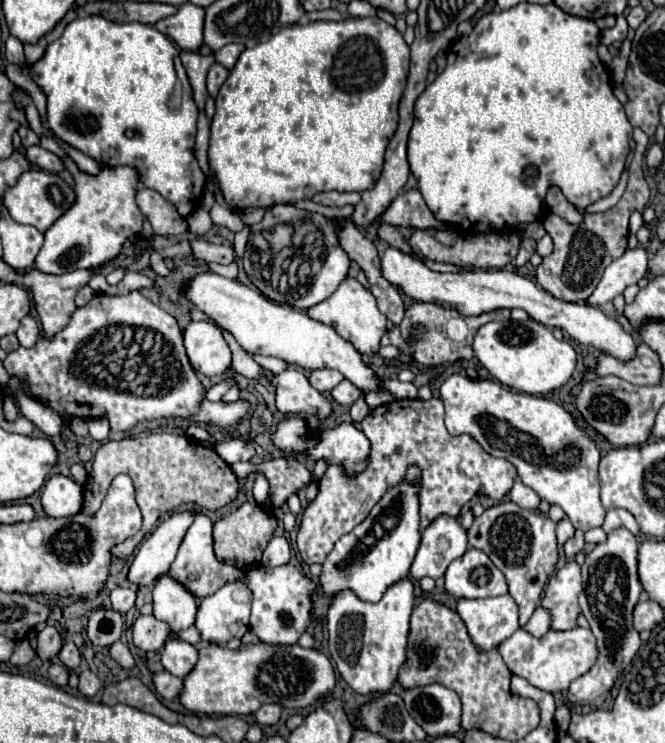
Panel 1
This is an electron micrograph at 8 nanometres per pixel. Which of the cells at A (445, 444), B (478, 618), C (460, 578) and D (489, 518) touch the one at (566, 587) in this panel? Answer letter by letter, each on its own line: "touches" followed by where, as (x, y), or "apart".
A: apart
B: apart
C: apart
D: touches (546, 585)

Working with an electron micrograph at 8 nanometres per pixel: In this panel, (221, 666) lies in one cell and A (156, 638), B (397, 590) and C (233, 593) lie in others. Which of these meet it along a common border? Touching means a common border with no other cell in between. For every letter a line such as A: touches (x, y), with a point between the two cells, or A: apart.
A: apart
B: touches (332, 664)
C: touches (214, 643)

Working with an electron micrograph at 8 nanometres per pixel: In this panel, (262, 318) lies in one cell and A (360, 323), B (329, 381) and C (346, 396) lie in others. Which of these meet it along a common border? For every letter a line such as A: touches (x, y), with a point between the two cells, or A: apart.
A: touches (335, 331)
B: touches (329, 367)
C: touches (354, 384)

